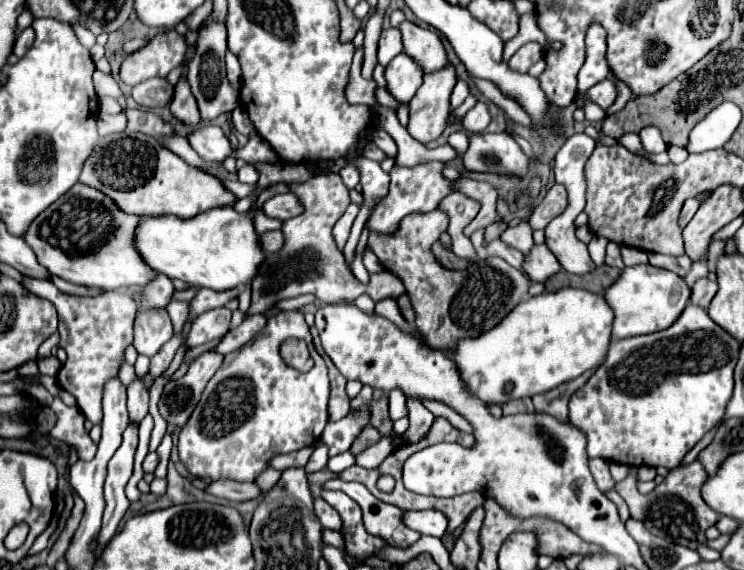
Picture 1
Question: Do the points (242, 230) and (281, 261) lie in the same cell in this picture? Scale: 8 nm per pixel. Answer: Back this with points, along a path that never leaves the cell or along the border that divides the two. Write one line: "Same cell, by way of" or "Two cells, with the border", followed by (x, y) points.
Two cells, with the border (251, 283), (251, 281), (253, 281), (254, 279), (254, 276), (257, 274), (258, 266), (261, 266), (261, 263), (265, 259), (265, 253)

